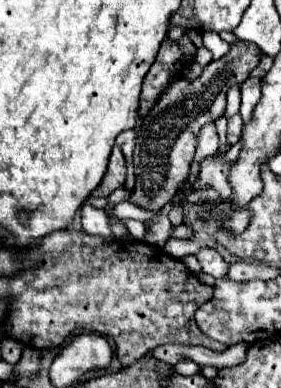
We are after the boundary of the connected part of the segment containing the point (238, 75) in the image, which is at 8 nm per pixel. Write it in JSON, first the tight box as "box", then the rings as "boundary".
{"box":[130,42,262,210],"boundary":[[[236,42],[226,56],[210,62],[202,76],[194,82],[184,78],[174,80],[164,94],[156,100],[152,110],[140,118],[134,144],[134,176],[136,186],[130,194],[130,202],[144,210],[160,210],[164,204],[172,200],[178,186],[188,178],[190,162],[196,150],[196,136],[202,124],[220,118],[226,108],[226,90],[232,84],[242,84],[248,74],[256,68],[262,52],[254,44]]]}

